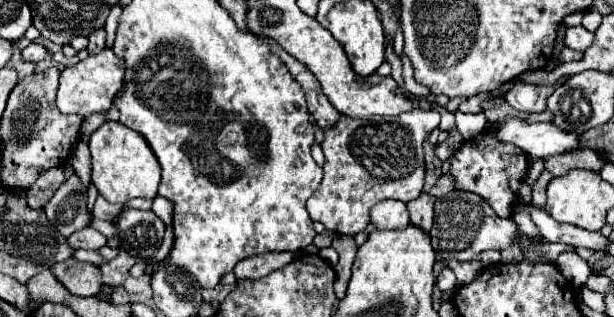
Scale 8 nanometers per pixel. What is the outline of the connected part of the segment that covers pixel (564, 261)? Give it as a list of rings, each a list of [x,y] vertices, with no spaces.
[[[574,250],[562,252],[556,260],[556,266],[558,266],[560,274],[566,280],[570,280],[574,286],[582,286],[586,282],[586,278],[590,276],[590,266]]]

